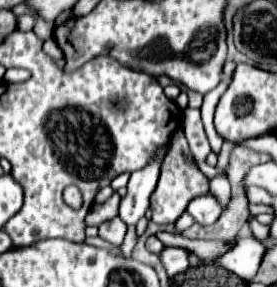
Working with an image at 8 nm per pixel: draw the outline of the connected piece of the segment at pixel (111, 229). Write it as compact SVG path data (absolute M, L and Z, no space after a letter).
M115 216L113 220L107 220L107 222L103 222L103 224L99 226L99 236L105 238L105 240L109 240L111 244L119 246L119 244L123 242L125 230L127 230L127 224L125 224L119 216Z

